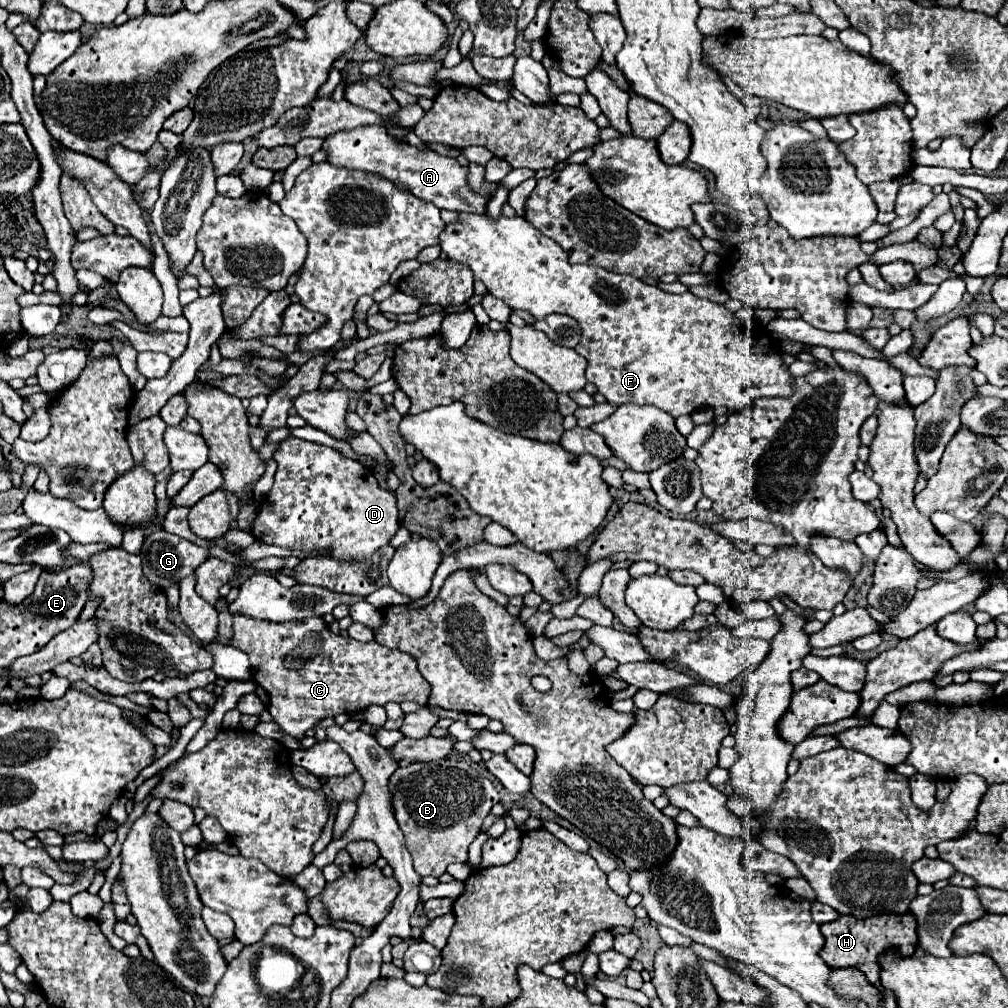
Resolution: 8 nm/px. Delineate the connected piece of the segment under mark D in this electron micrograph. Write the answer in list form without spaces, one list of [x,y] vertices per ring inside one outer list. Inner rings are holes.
[[[293,436],[277,444],[273,460],[277,462],[275,482],[259,504],[251,532],[255,540],[301,552],[329,552],[335,560],[361,564],[397,534],[401,524],[395,492],[381,488],[373,470],[359,460]]]

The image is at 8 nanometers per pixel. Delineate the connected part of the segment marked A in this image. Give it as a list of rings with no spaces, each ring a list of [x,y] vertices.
[[[383,124],[359,126],[353,130],[341,130],[337,134],[331,134],[323,140],[321,150],[325,150],[327,162],[333,166],[377,174],[401,188],[407,188],[417,198],[433,202],[439,208],[455,212],[485,212],[487,198],[469,188],[467,166],[461,166],[455,158],[419,150],[407,142],[397,142],[395,138],[389,138]]]

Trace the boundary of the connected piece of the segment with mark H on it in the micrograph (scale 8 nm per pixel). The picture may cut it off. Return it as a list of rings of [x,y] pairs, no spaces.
[[[911,912],[907,914],[879,914],[879,916],[871,916],[871,918],[855,918],[855,916],[839,916],[837,920],[833,922],[827,922],[827,924],[821,924],[821,932],[825,936],[825,946],[821,950],[821,958],[831,966],[831,968],[837,968],[837,966],[857,966],[859,970],[863,970],[863,974],[869,978],[869,982],[873,982],[873,986],[877,986],[881,990],[881,984],[879,984],[879,968],[875,968],[877,964],[877,956],[893,946],[899,946],[901,954],[903,956],[911,956],[917,948],[917,920]]]

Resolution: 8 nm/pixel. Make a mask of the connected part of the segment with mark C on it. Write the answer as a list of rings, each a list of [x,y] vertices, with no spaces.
[[[233,614],[231,646],[243,650],[251,660],[253,682],[269,694],[273,720],[293,738],[301,740],[321,718],[335,714],[357,714],[371,704],[413,700],[427,706],[431,686],[417,670],[409,654],[391,650],[379,642],[357,642],[333,634],[321,616],[269,622],[245,614]]]

